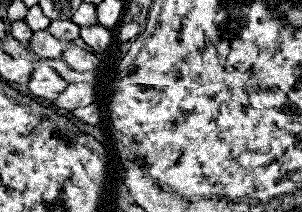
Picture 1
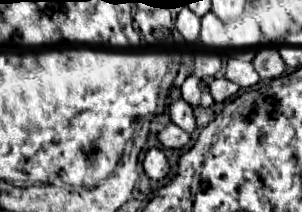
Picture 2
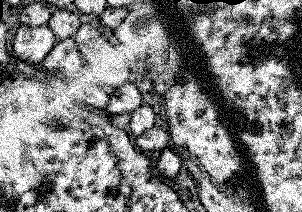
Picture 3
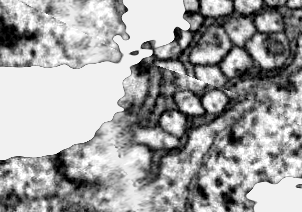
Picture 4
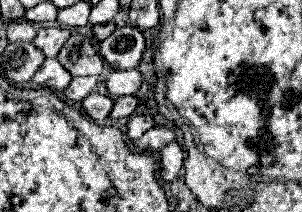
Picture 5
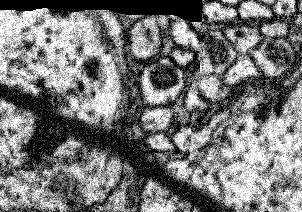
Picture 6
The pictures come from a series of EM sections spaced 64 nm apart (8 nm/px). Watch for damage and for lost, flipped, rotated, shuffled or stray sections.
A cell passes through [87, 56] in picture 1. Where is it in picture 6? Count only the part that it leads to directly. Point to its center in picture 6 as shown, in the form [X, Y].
[246, 38]

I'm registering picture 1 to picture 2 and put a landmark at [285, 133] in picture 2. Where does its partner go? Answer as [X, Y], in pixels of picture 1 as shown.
[27, 153]

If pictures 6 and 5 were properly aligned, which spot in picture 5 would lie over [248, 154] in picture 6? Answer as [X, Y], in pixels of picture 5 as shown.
[42, 142]

